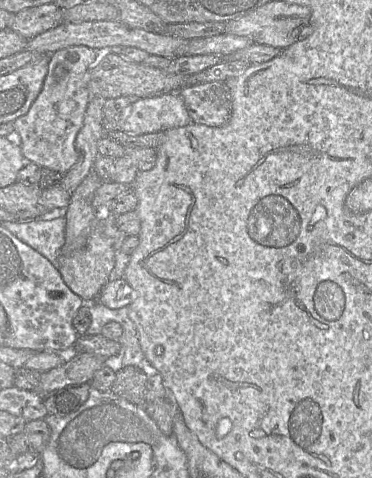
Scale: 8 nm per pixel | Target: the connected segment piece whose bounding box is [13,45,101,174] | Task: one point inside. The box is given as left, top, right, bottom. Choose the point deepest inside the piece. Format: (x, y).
(46, 134)

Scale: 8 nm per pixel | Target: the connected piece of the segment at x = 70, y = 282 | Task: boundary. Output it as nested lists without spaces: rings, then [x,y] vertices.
[[[98,221],[81,249],[67,256],[59,255],[57,269],[66,285],[86,303],[97,301],[102,288],[109,282],[114,264],[113,240],[103,233]]]

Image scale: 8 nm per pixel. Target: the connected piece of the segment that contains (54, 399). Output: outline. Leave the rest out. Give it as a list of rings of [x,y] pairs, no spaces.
[[[90,383],[67,386],[49,393],[38,393],[48,415],[64,417],[79,409],[88,399]]]

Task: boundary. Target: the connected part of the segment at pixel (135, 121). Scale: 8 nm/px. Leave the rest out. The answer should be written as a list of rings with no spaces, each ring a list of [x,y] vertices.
[[[172,92],[154,97],[134,98],[121,131],[143,135],[183,127],[191,122],[184,100]]]

